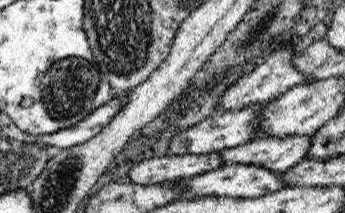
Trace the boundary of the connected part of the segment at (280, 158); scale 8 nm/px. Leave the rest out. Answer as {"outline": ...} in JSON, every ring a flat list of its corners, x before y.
{"outline":[[294,135,285,139,256,137,242,146,227,148,218,153,222,164,258,166,282,173,304,159,308,146,308,135]]}

